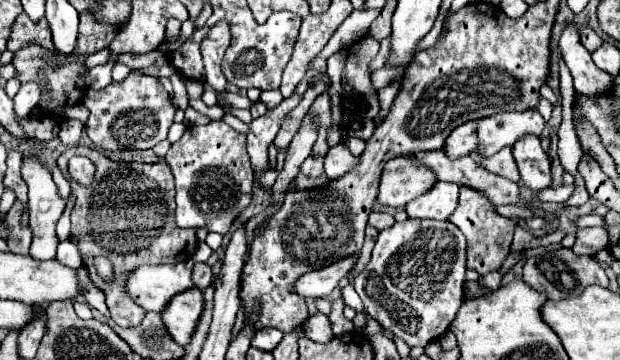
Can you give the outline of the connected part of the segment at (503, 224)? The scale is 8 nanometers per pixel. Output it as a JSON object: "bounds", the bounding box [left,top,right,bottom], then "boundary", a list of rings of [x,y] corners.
{"bounds":[449,186,519,276],"boundary":[[[461,186],[459,204],[449,220],[455,226],[459,226],[459,230],[467,236],[467,266],[475,268],[481,276],[491,270],[497,270],[505,262],[505,258],[509,256],[513,232],[519,226],[515,220],[497,214],[495,204],[487,196],[483,196],[479,190],[469,186]]]}

